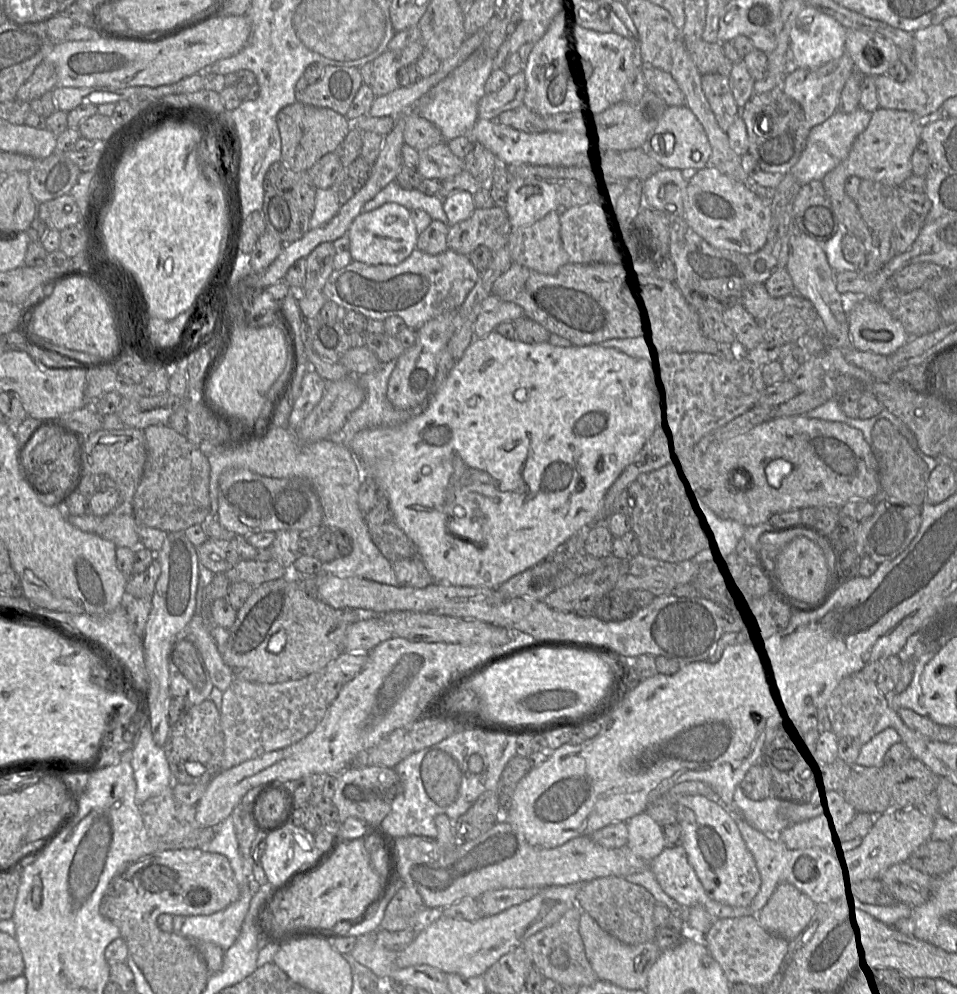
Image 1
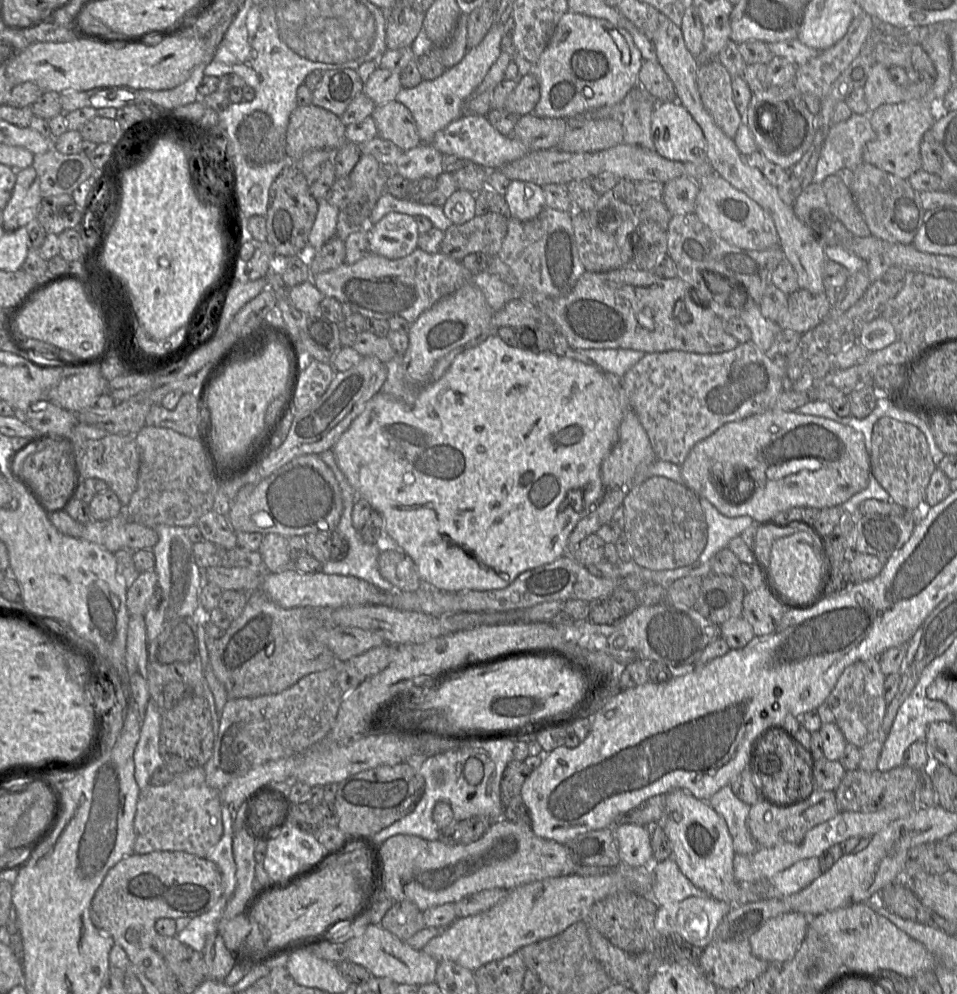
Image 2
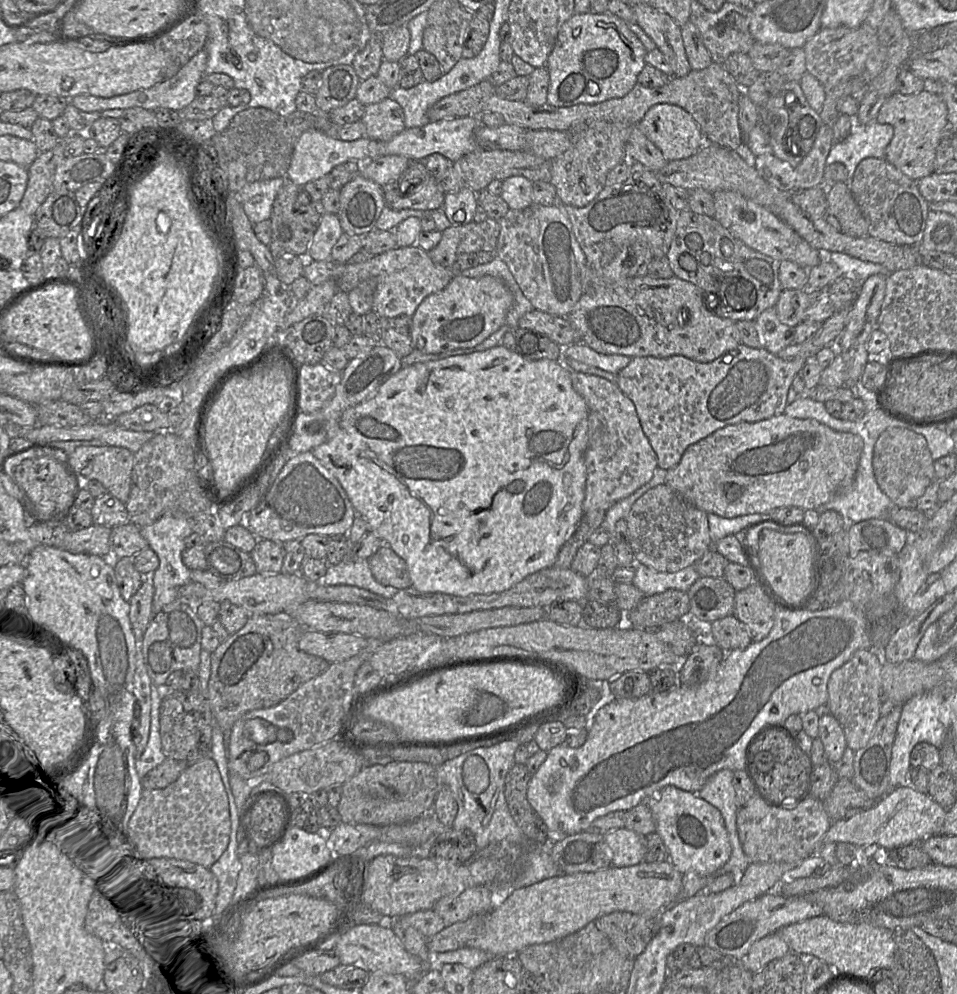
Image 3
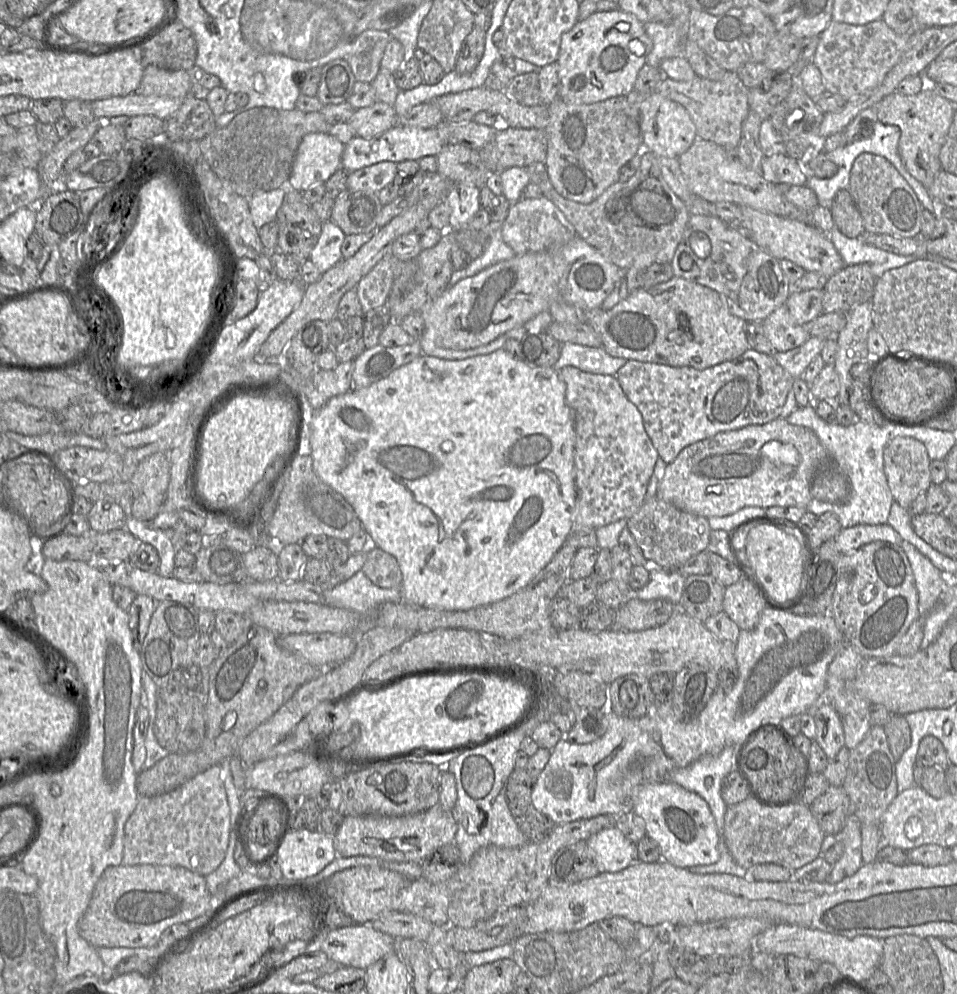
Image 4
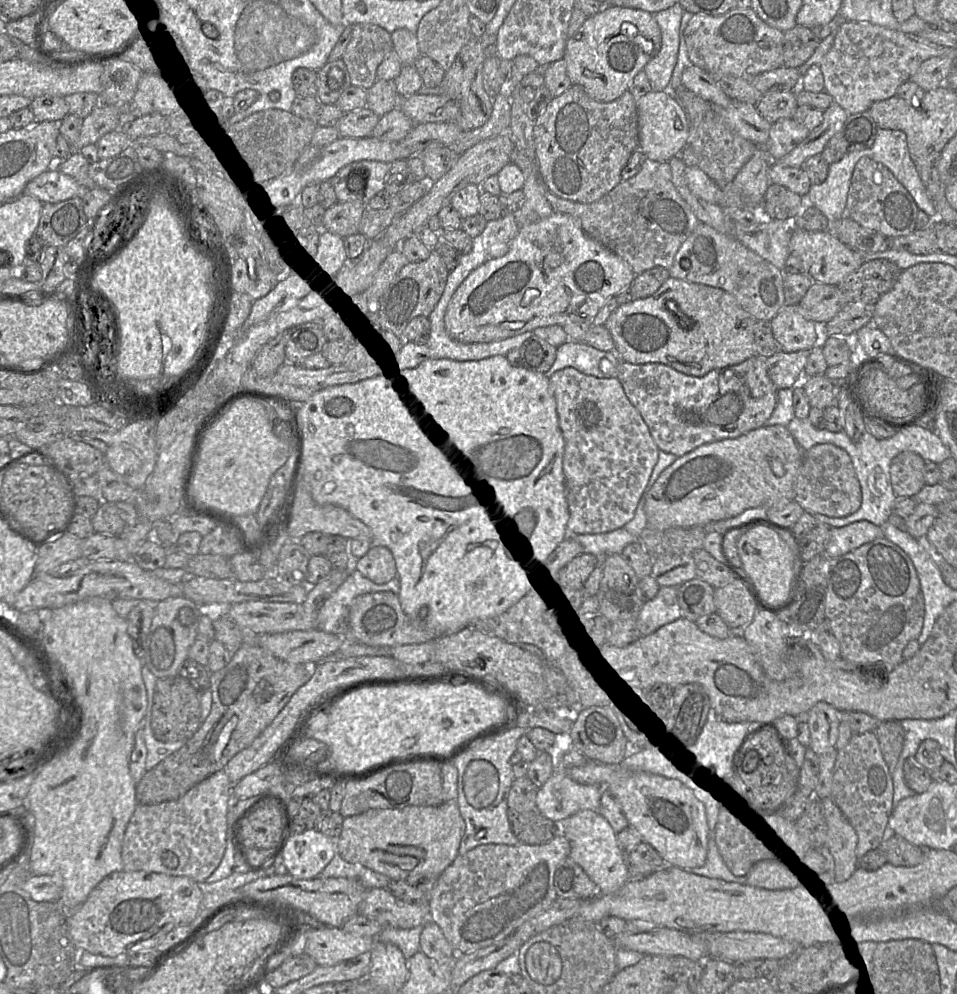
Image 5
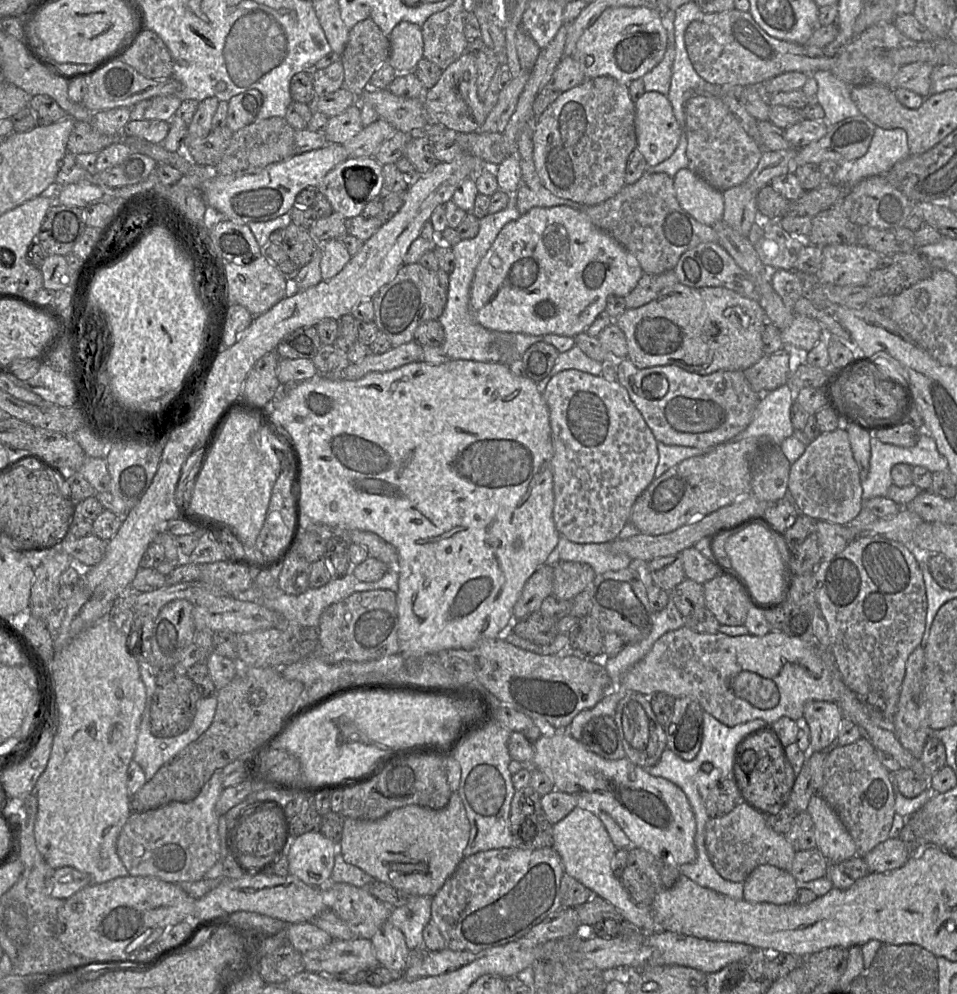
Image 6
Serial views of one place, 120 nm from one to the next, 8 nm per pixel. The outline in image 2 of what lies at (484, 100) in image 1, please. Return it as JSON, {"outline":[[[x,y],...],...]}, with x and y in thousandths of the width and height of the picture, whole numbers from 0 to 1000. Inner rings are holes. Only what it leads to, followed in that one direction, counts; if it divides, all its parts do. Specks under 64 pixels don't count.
{"outline":[[[557,73],[545,76],[531,97],[526,110],[540,117],[555,115],[564,100],[564,86]]]}

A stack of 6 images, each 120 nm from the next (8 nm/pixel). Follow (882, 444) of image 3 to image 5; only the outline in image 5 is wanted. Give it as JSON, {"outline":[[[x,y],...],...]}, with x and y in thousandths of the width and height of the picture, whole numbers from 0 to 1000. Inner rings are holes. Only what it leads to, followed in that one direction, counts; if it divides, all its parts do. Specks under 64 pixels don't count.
{"outline":[[[944,454],[932,462],[930,480],[936,500],[955,500],[967,489],[966,471],[967,463],[951,454]]]}

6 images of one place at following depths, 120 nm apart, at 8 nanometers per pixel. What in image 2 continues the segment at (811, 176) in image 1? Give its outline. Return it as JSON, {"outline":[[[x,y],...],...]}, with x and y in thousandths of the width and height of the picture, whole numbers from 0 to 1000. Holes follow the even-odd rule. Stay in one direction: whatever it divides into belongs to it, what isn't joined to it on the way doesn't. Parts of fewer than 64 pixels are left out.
{"outline":[[[890,115],[890,117],[875,125],[870,125],[861,142],[850,184],[858,185],[865,177],[875,175],[880,170],[892,172],[902,162],[902,150],[904,146],[915,139],[908,116]]]}

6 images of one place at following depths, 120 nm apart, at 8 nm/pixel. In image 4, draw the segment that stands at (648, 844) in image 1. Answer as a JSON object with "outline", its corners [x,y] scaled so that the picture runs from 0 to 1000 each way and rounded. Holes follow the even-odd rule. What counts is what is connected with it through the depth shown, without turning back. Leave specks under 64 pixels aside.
{"outline":[[[643,830],[631,833],[613,845],[626,878],[647,877],[665,864],[665,849],[659,847]]]}

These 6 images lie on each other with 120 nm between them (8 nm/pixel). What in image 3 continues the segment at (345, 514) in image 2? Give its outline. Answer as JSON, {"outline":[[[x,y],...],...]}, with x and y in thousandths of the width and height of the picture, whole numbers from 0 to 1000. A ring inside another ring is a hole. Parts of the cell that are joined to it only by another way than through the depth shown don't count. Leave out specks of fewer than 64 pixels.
{"outline":[[[366,556],[355,566],[343,569],[335,588],[372,590],[402,602],[409,602],[416,596],[415,592],[399,589],[391,581],[385,562],[368,562]]]}

